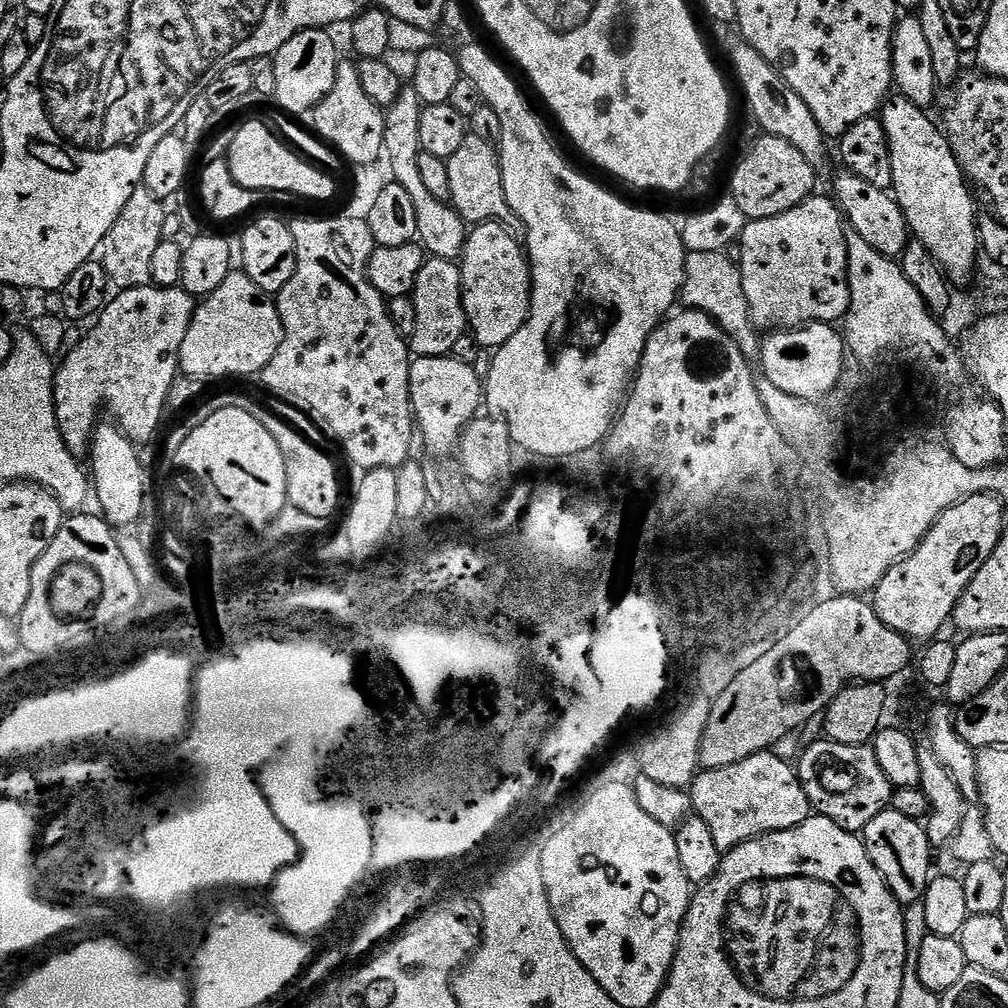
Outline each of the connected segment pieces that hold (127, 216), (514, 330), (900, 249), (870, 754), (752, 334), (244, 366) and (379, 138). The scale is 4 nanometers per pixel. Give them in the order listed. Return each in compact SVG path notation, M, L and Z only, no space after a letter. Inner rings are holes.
M138 186L128 193L126 206L120 208L118 222L104 233L102 242L96 248L95 259L106 270L111 287L116 290L126 288L147 288L152 284L150 261L154 249L164 239L164 230L168 223L169 213L164 212L165 201L158 199L150 190Z
M478 224L469 231L468 241L464 243L464 250L458 263L470 335L476 339L481 349L500 348L506 342L510 342L514 334L518 334L518 330L526 322L532 301L532 265L528 263L525 245L517 237L510 235L500 224Z
M847 170L835 173L834 199L840 206L841 213L847 223L884 256L900 258L910 241L908 219L904 211L898 206L895 196L891 191L870 186L866 178L858 178L858 174Z
M820 738L817 744L812 744L800 756L798 775L802 786L806 790L806 798L810 798L813 809L819 815L830 818L840 828L857 834L863 833L868 823L872 822L878 814L882 814L892 802L894 791L892 783L882 774L882 766L878 766L878 758L874 750L867 744L858 746L842 746L842 742L834 742L827 738Z
M688 252L684 258L684 286L679 299L684 300L683 307L688 310L704 312L717 324L727 330L738 342L744 355L752 358L758 352L757 329L746 302L746 290L742 290L742 274L739 263L724 252Z
M234 270L209 296L203 297L196 305L190 326L180 343L179 371L185 376L199 378L209 376L216 380L219 376L252 376L255 377L274 358L278 346L284 337L284 327L276 309L276 301L269 293L264 292L244 273Z
M341 59L336 65L334 86L310 113L316 132L324 140L329 140L339 148L338 152L352 156L355 160L372 160L374 156L382 156L384 150L384 112L362 90L362 78L358 78L358 70L350 59Z

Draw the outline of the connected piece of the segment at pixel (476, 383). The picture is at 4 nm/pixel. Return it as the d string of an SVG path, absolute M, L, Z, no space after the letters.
M449 354L446 356L416 356L410 366L410 394L412 395L412 415L416 418L419 439L424 439L427 450L433 457L440 458L448 447L459 445L460 436L468 423L477 419L476 412L482 408L482 376L476 373L473 365L456 359Z

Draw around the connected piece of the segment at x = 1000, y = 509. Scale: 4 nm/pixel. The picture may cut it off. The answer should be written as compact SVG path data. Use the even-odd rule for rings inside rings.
M981 494L968 496L960 500L954 506L950 506L934 522L934 526L924 536L924 541L916 547L916 550L904 559L899 560L889 572L878 582L870 596L872 609L898 634L907 636L909 641L924 640L931 642L941 635L940 632L952 619L952 612L956 609L956 603L962 598L962 594L970 586L974 574L986 566L990 554L994 554L994 546L1002 538L1006 531L1004 524L1005 501L999 496Z

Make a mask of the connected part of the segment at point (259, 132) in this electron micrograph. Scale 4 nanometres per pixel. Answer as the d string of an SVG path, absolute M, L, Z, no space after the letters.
M260 120L246 121L233 134L232 145L228 148L226 159L237 182L247 188L258 190L261 194L289 192L292 196L305 196L308 200L331 201L332 184L329 183L329 179L316 175L311 168L300 163L300 154L291 152L287 148L289 145L276 132L275 134Z

